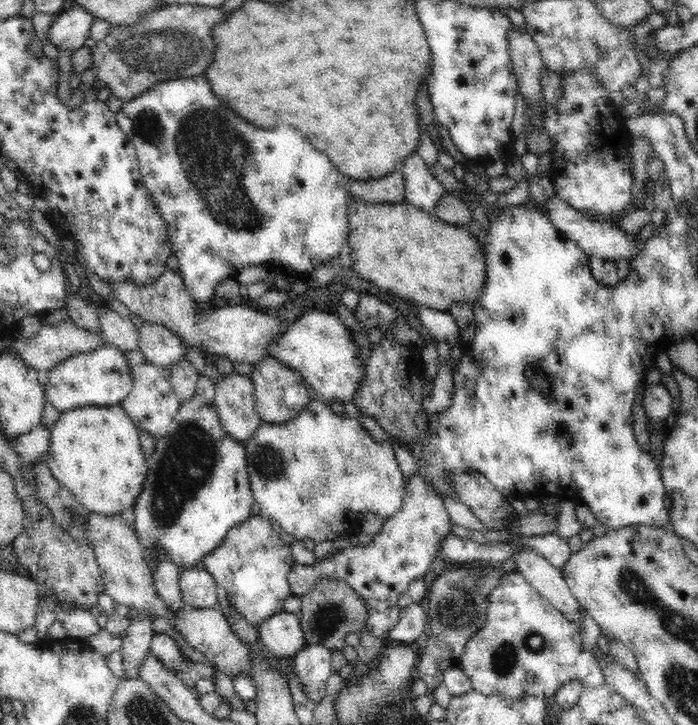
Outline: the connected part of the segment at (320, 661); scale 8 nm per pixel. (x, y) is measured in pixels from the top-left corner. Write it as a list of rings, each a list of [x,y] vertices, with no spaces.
[[[308,644],[293,656],[302,692],[316,705],[326,694],[327,680],[332,672],[330,654],[325,646]]]

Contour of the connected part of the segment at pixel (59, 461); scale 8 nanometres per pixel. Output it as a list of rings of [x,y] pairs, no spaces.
[[[121,405],[73,408],[68,412],[61,412],[56,424],[50,428],[50,446],[45,458],[57,482],[70,490],[80,505],[84,505],[89,512],[114,517],[122,510],[134,506],[136,498],[144,490],[148,456],[143,453],[139,432],[137,425],[126,415]]]

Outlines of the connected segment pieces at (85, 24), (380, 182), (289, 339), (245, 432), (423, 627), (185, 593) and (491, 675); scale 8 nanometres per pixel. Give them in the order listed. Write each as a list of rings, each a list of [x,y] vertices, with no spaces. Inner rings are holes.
[[[71,7],[60,13],[48,30],[48,40],[57,50],[76,50],[84,46],[96,17],[81,7]]]
[[[400,170],[392,171],[386,176],[367,181],[347,179],[349,193],[364,202],[384,202],[400,204],[404,200],[405,184]]]
[[[322,310],[304,312],[300,318],[290,322],[288,330],[284,330],[276,340],[276,346],[268,350],[268,357],[300,372],[307,383],[310,398],[322,400],[324,404],[330,400],[342,404],[344,400],[356,398],[366,376],[358,356],[358,346],[354,346],[350,329],[336,315]]]
[[[233,372],[216,381],[215,405],[224,433],[236,442],[244,444],[263,424],[255,410],[254,384],[242,374]]]
[[[410,604],[401,609],[400,618],[387,633],[387,640],[412,645],[428,630],[428,617],[420,604]]]
[[[202,563],[186,567],[179,576],[180,592],[186,606],[192,608],[217,608],[216,581]]]
[[[519,572],[502,573],[498,586],[487,594],[485,623],[470,640],[459,667],[471,680],[473,690],[486,696],[496,695],[506,700],[537,696],[547,699],[568,681],[580,681],[583,687],[598,688],[605,684],[603,670],[592,652],[582,648],[579,627],[538,591]]]

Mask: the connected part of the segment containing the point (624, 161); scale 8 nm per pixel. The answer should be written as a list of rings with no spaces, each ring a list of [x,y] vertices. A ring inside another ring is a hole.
[[[568,77],[567,81],[564,78],[560,78],[560,86],[562,90],[562,96],[556,102],[556,104],[547,104],[545,106],[545,111],[541,118],[538,118],[537,124],[544,134],[552,138],[552,149],[549,150],[552,155],[551,166],[549,174],[551,176],[551,181],[553,182],[556,194],[566,201],[572,208],[583,211],[588,216],[593,216],[594,218],[603,218],[606,221],[611,221],[614,224],[620,222],[632,208],[636,207],[638,204],[632,196],[632,188],[634,188],[634,178],[632,177],[632,158],[630,152],[628,152],[628,145],[630,144],[629,130],[626,126],[626,117],[623,115],[623,111],[620,108],[613,106],[610,101],[610,93],[608,89],[600,88],[600,85],[588,85],[587,88],[581,88],[580,81],[577,77]]]

